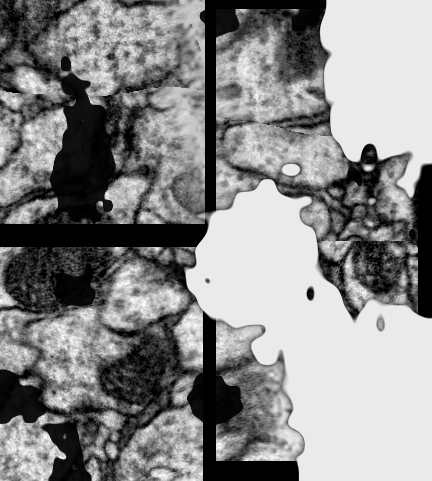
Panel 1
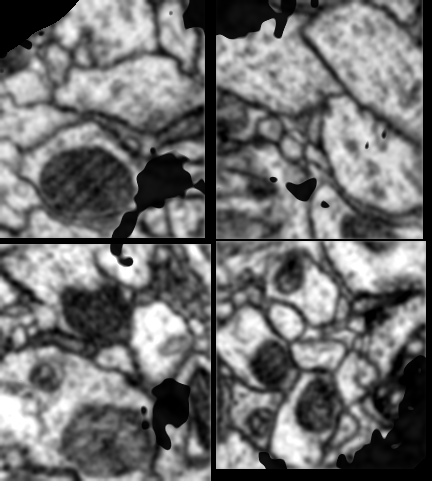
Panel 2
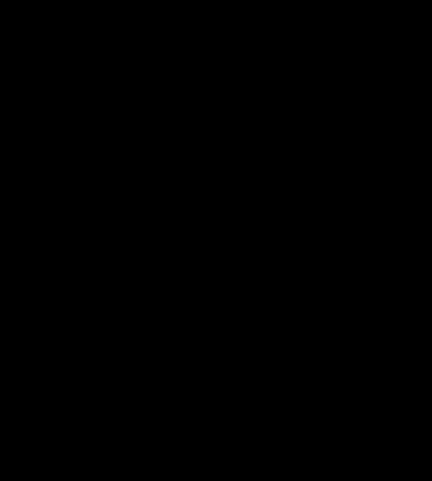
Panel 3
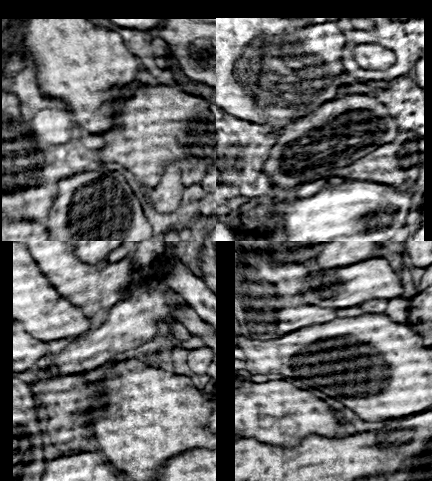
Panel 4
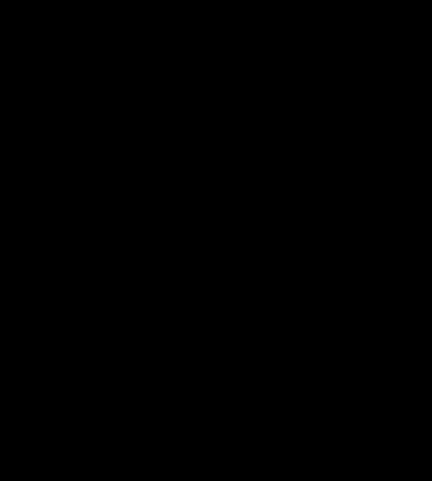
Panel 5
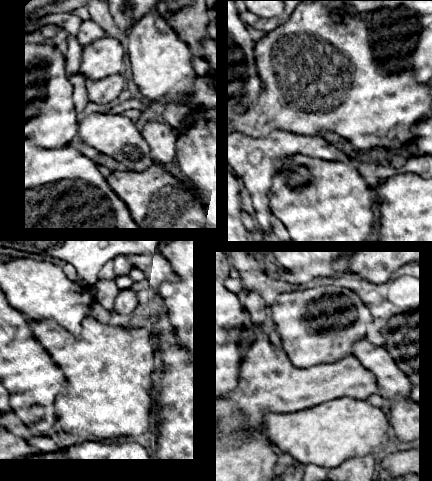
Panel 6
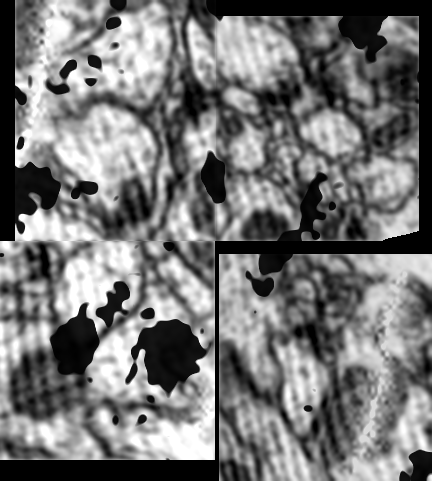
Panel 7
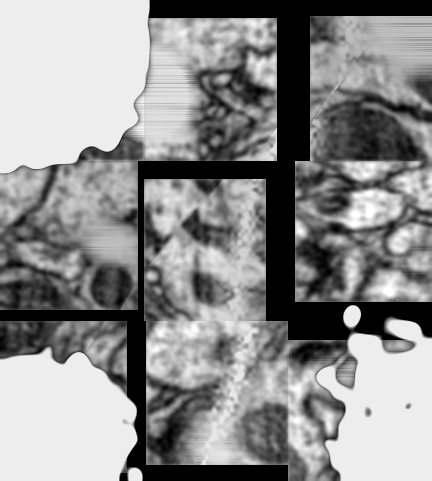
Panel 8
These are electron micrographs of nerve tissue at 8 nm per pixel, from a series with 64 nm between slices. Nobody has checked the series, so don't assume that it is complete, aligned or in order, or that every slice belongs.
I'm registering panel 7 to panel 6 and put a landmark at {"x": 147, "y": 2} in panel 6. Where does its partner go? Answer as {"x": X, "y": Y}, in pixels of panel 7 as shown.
{"x": 367, "y": 156}

